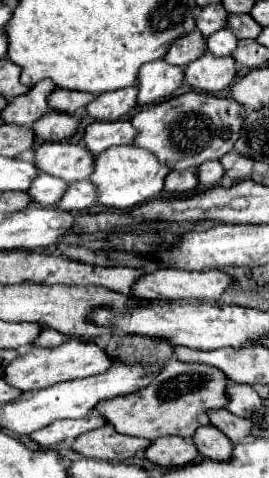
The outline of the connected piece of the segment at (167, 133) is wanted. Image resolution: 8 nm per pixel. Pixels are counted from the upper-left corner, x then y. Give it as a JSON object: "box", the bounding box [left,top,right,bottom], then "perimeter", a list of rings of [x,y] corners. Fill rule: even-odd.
{"box":[130,92,246,170],"perimeter":[[[186,92],[136,112],[130,120],[132,126],[136,126],[136,138],[132,144],[156,154],[158,162],[164,162],[170,170],[188,170],[206,160],[220,160],[224,154],[228,154],[234,148],[234,142],[240,138],[244,116],[246,108],[232,98]]]}

